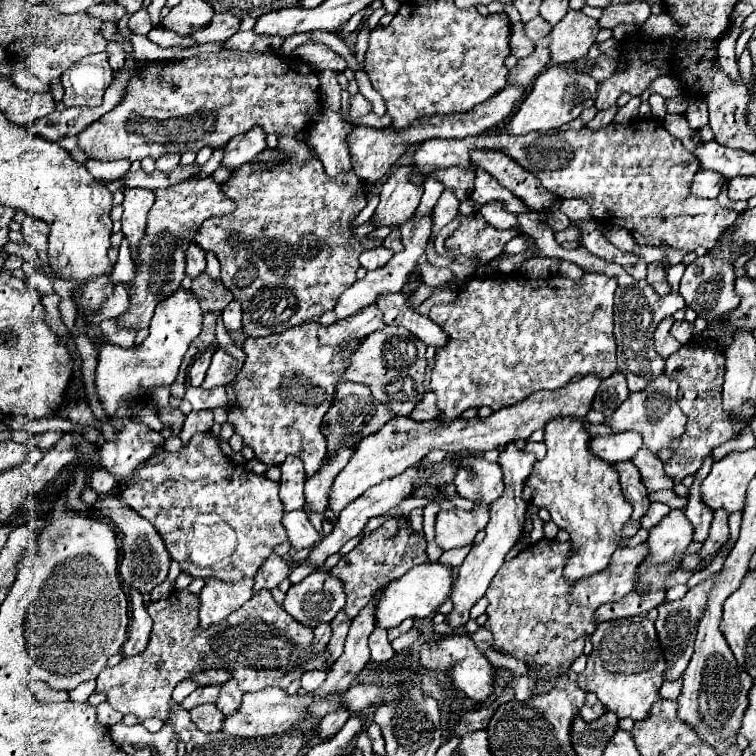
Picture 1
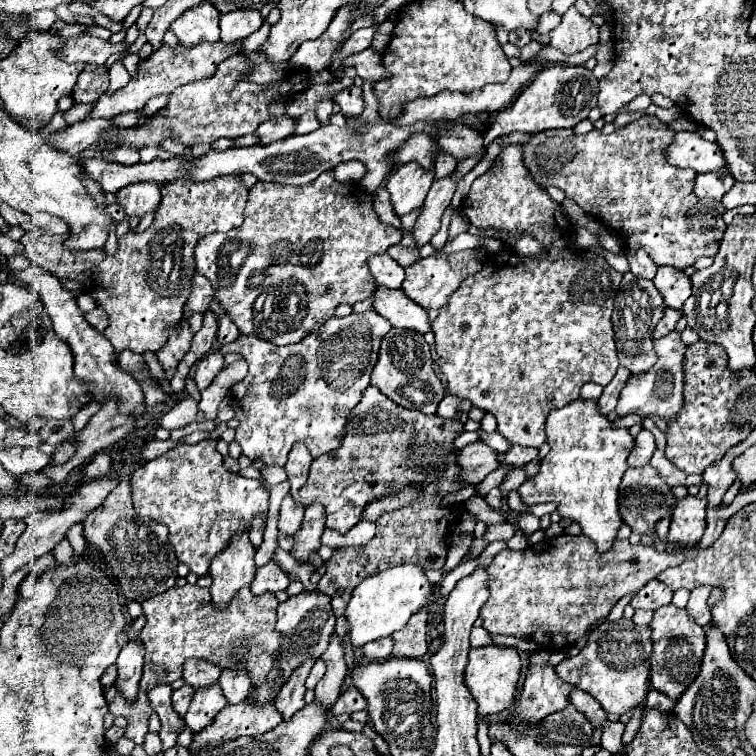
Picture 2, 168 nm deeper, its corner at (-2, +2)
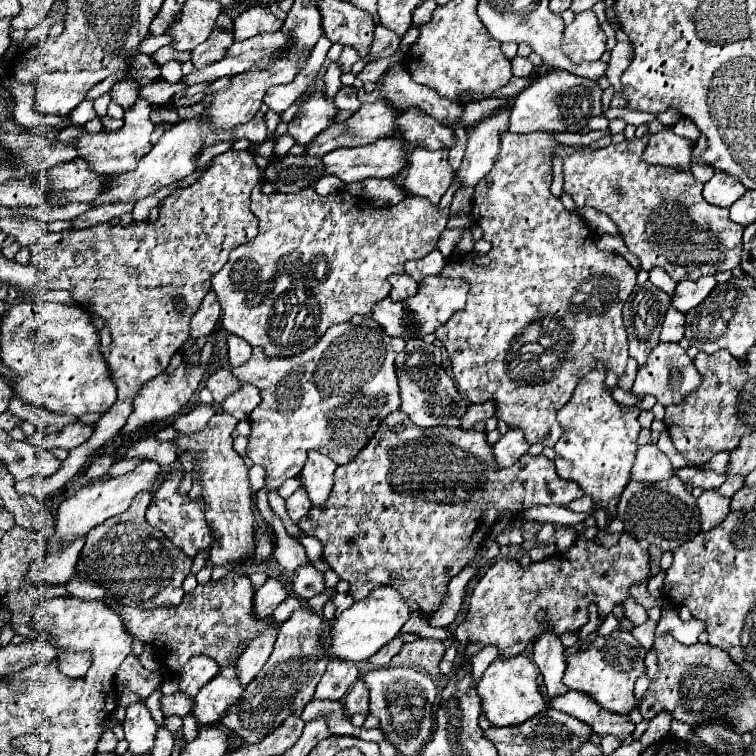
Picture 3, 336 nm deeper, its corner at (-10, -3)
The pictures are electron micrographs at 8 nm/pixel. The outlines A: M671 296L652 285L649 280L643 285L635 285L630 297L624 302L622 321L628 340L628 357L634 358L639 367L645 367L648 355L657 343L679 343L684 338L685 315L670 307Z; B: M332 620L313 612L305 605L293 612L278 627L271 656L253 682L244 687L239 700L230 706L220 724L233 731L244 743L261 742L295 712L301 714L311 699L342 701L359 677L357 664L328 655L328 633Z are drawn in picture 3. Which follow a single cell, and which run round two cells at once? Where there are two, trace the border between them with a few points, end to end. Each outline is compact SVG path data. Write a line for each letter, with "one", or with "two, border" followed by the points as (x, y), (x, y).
A: two, border (669, 306), (661, 325), (660, 340)
B: two, border (332, 657), (316, 684), (313, 692), (314, 698)

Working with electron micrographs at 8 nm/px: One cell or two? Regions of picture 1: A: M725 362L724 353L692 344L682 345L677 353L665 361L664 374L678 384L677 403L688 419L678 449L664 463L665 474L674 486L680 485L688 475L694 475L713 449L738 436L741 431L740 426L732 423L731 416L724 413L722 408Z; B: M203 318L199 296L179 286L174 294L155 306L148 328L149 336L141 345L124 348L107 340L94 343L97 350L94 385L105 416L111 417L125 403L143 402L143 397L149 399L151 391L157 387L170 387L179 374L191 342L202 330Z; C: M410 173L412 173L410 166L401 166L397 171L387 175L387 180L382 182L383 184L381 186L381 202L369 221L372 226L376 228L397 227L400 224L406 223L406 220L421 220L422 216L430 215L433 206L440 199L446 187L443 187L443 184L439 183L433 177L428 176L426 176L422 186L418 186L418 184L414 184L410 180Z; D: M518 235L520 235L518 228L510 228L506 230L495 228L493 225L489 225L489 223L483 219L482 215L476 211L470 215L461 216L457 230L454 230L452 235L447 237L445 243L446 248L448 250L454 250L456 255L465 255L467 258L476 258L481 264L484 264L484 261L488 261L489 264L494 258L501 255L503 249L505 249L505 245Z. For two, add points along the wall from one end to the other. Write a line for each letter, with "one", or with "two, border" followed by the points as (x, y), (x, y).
A: one
B: one
C: two, border (422, 185), (423, 192), (420, 201), (409, 217), (410, 219)
D: one

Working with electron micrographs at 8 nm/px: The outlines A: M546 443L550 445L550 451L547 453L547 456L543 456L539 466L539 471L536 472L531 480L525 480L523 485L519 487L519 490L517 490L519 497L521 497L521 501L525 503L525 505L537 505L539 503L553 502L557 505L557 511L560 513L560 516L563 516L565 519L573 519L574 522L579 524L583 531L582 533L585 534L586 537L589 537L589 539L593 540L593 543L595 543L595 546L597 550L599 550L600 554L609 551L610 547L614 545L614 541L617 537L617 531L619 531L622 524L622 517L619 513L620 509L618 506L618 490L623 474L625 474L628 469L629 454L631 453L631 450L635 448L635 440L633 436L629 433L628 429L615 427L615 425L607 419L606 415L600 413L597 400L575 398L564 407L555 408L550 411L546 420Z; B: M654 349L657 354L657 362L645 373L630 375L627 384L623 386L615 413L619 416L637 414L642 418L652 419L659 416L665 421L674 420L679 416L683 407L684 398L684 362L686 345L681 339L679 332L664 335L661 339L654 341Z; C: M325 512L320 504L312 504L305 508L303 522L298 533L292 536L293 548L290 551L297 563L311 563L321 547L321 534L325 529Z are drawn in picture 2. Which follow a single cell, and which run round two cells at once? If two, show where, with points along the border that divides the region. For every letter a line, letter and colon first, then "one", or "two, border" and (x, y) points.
A: one
B: one
C: one

